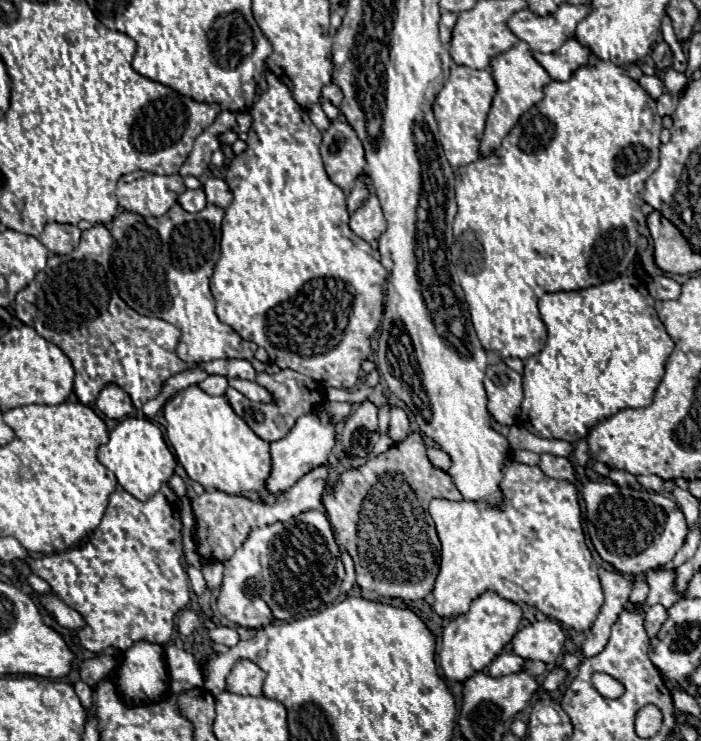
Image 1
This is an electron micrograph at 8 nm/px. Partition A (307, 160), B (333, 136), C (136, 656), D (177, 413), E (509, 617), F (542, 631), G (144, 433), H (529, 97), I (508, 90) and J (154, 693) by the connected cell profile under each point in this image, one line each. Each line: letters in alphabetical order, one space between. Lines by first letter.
A
B
C J
D
E
F
G
H I

